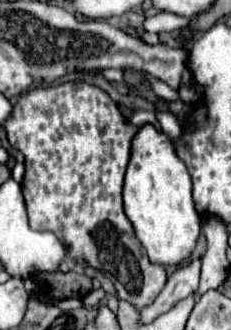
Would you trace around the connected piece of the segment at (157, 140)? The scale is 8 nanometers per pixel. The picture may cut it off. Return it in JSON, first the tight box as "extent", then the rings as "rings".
{"extent":[123,124,201,266],"rings":[[[145,124],[137,136],[133,138],[133,152],[131,162],[125,174],[125,188],[123,188],[123,204],[129,222],[133,224],[135,236],[141,246],[147,250],[147,256],[153,264],[159,266],[177,266],[189,260],[191,252],[195,250],[195,242],[201,232],[201,216],[197,214],[191,198],[191,176],[187,166],[177,158],[175,146],[165,132],[157,132],[151,124]]]}

